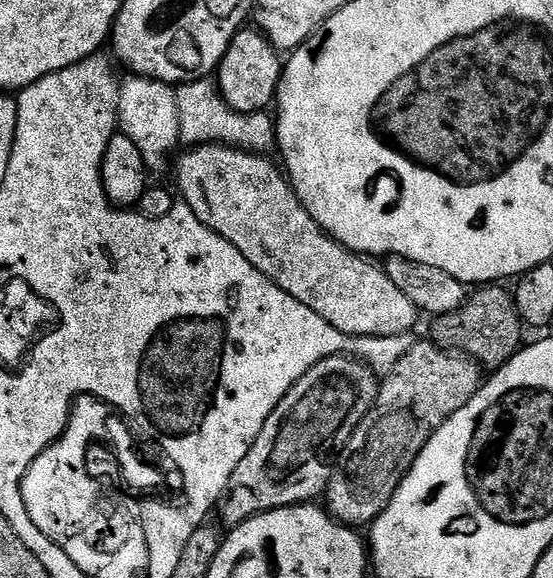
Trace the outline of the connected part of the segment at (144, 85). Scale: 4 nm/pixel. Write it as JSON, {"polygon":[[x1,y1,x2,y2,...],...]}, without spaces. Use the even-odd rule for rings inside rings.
{"polygon":[[126,75,121,82,117,122,120,131,139,146,139,152,143,154,145,166,150,173,157,174,168,164,170,167,171,157,174,155,173,147,181,140,179,102,174,85,165,84,162,80,153,80,149,76]]}

